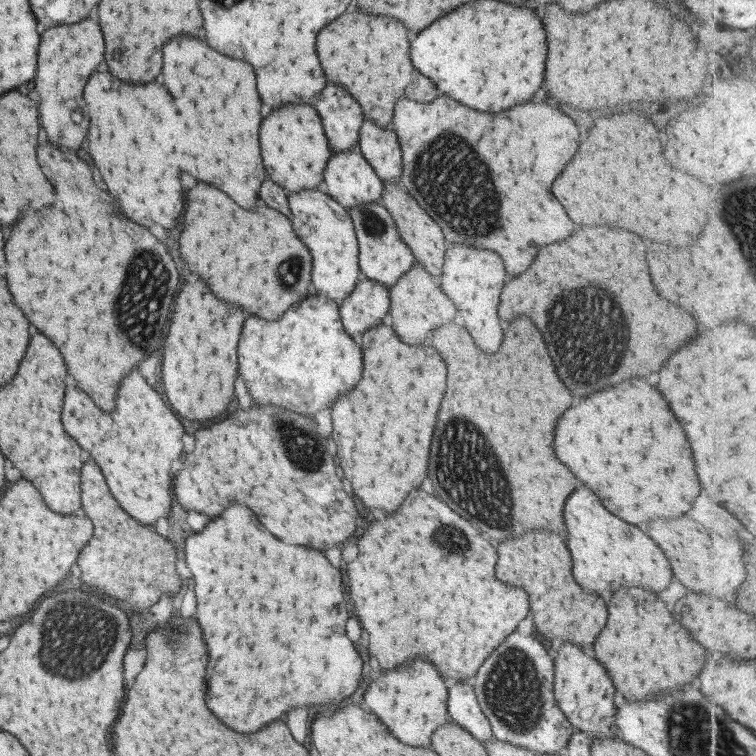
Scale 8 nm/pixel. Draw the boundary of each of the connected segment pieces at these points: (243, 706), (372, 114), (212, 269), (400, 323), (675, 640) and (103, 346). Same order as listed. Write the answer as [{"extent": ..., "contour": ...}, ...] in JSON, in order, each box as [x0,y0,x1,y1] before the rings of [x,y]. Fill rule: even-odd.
[{"extent":[184,506,362,732],"contour":[[[230,506],[222,518],[216,518],[210,522],[210,526],[206,526],[204,532],[190,536],[185,542],[184,550],[186,550],[186,564],[190,568],[190,574],[194,578],[194,592],[198,598],[198,622],[202,626],[202,634],[204,634],[204,642],[208,646],[208,668],[206,668],[206,684],[208,684],[208,694],[206,694],[206,706],[214,712],[214,716],[218,716],[222,720],[222,724],[226,724],[230,730],[234,732],[258,732],[260,728],[264,728],[266,724],[284,718],[284,714],[292,708],[310,708],[310,706],[332,706],[332,704],[340,704],[344,698],[348,698],[350,694],[354,694],[354,690],[358,688],[360,682],[360,672],[362,672],[362,660],[360,654],[356,652],[352,640],[346,636],[344,632],[344,624],[348,620],[348,608],[344,602],[344,594],[342,594],[342,576],[340,572],[326,560],[326,556],[318,550],[306,548],[306,546],[292,546],[292,544],[284,544],[280,540],[276,540],[258,520],[256,514],[252,510],[248,510],[246,506]]]},{"extent":[316,12,438,128],"contour":[[[346,12],[336,22],[326,26],[322,30],[322,34],[318,34],[316,48],[318,48],[318,58],[326,72],[326,78],[330,82],[344,86],[356,98],[365,120],[372,121],[379,128],[390,127],[394,104],[397,104],[401,98],[430,104],[438,96],[438,90],[434,88],[434,84],[430,80],[426,80],[426,76],[418,74],[418,70],[414,70],[414,66],[410,62],[410,54],[408,54],[410,52],[408,30],[394,18],[382,18],[382,16],[376,18],[376,16],[368,16],[362,12]]]},{"extent":[180,184,312,320],"contour":[[[198,184],[196,188],[192,188],[190,196],[186,198],[188,208],[184,216],[184,230],[180,234],[180,254],[182,260],[190,266],[190,272],[200,276],[206,284],[210,276],[210,290],[214,292],[214,296],[218,296],[222,302],[238,304],[242,306],[242,310],[264,320],[278,320],[293,304],[305,299],[311,283],[312,257],[307,246],[294,234],[290,220],[284,214],[268,206],[258,206],[250,212],[242,210],[226,194],[206,184]],[[196,210],[210,212],[196,220]]]},{"extent":[388,262,456,346],"contour":[[[415,262],[409,271],[390,287],[389,297],[391,303],[388,318],[392,316],[392,328],[400,336],[400,340],[410,346],[422,344],[434,328],[438,328],[446,322],[452,322],[456,316],[456,308],[450,302],[450,298],[446,298],[446,294],[440,290],[440,286],[434,282],[434,278],[422,268],[419,262]]]},{"extent":[594,588,704,700],"contour":[[[620,588],[614,592],[608,606],[608,622],[594,646],[596,660],[600,660],[626,700],[652,700],[670,688],[682,688],[704,666],[702,646],[668,614],[662,600],[642,588]]]},{"extent":[6,154,180,412],"contour":[[[38,154],[38,160],[42,172],[54,182],[54,190],[58,190],[58,202],[54,202],[50,214],[28,212],[26,218],[6,234],[6,282],[10,282],[10,294],[14,294],[14,302],[22,308],[26,318],[58,346],[72,376],[76,358],[78,388],[102,410],[112,412],[120,380],[148,354],[164,348],[164,328],[180,284],[178,268],[176,264],[160,264],[166,256],[164,244],[146,228],[126,220],[114,210],[114,198],[94,184],[90,166],[78,156]]]}]

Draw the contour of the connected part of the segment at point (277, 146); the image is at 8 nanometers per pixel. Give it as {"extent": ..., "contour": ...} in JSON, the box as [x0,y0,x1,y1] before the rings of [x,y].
{"extent":[260,106,332,192],"contour":[[[286,106],[272,110],[260,128],[262,158],[268,176],[290,192],[317,188],[324,180],[325,166],[332,155],[320,115],[312,106]]]}

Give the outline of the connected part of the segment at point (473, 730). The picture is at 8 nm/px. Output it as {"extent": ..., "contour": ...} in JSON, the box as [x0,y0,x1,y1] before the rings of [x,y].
{"extent":[448,684,492,744],"contour":[[[454,684],[450,688],[450,698],[448,698],[448,712],[456,724],[467,730],[476,740],[486,744],[489,738],[492,738],[490,722],[482,714],[476,694],[472,686],[468,684]]]}

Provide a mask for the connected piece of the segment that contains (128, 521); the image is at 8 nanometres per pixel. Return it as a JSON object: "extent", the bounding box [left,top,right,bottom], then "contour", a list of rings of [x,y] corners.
{"extent":[78,460,182,612],"contour":[[[94,460],[82,468],[82,508],[94,524],[94,536],[78,560],[84,584],[130,604],[130,610],[136,612],[146,612],[162,594],[174,596],[180,590],[182,580],[176,574],[176,547],[168,538],[158,535],[152,525],[138,522],[118,506]]]}

